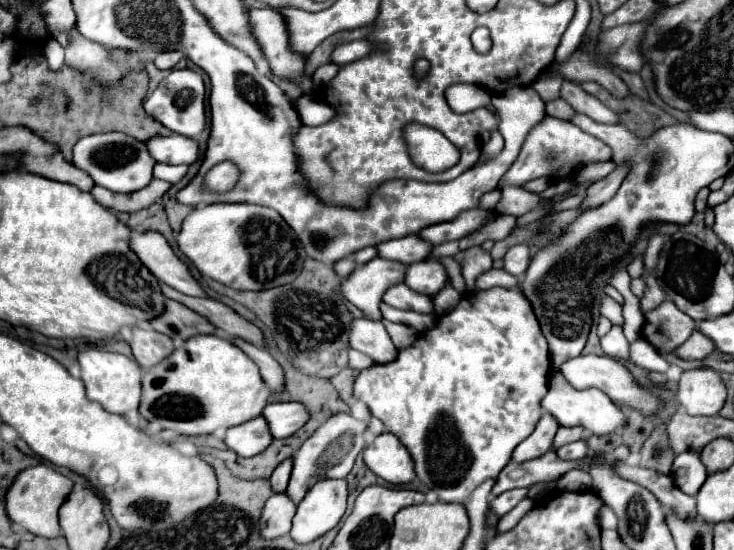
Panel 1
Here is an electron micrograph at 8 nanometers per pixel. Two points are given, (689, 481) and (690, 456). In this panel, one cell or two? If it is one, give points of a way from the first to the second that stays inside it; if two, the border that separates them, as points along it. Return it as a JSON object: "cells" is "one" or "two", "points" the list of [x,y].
{"cells":"one","points":[[691,474]]}

